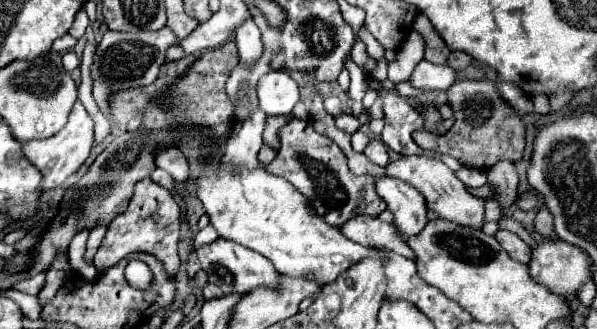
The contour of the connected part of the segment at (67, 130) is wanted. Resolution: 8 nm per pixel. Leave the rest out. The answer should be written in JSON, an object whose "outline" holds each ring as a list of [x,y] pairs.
{"outline":[[[77,101],[71,115],[69,115],[67,125],[57,135],[49,137],[49,139],[43,139],[43,141],[27,141],[27,143],[23,143],[25,157],[31,163],[35,163],[39,167],[39,171],[43,173],[45,191],[61,185],[69,175],[73,175],[85,163],[85,159],[89,157],[91,147],[93,147],[93,129],[95,129],[93,119],[87,115],[81,101]]]}

